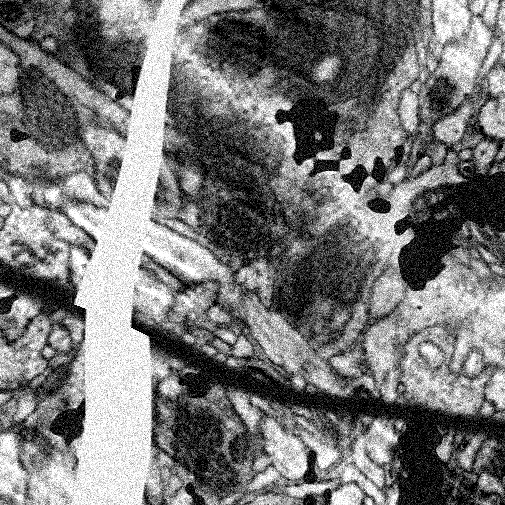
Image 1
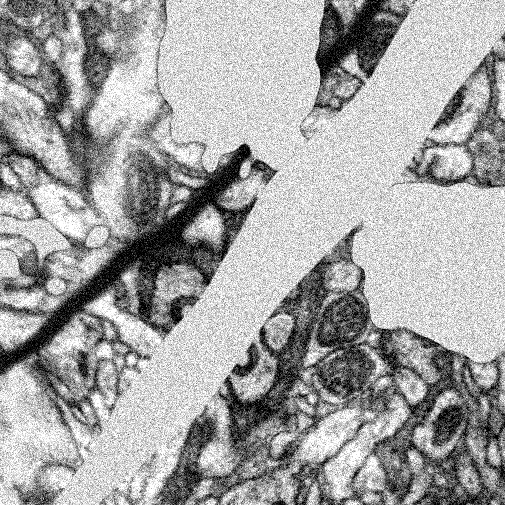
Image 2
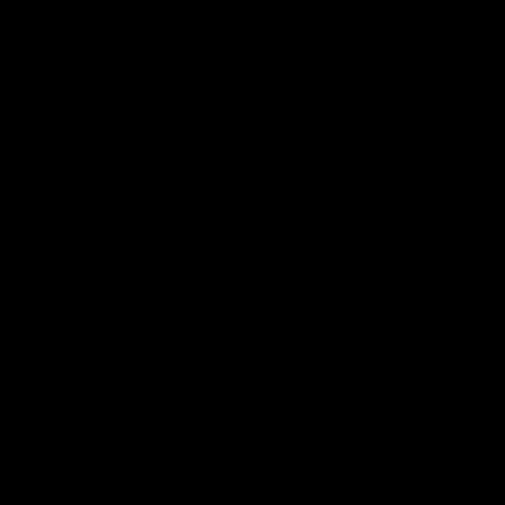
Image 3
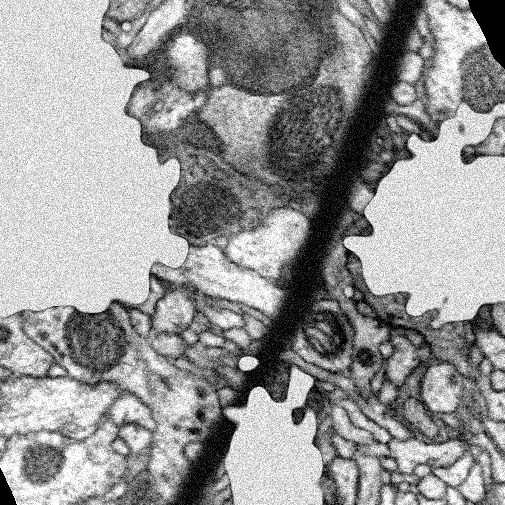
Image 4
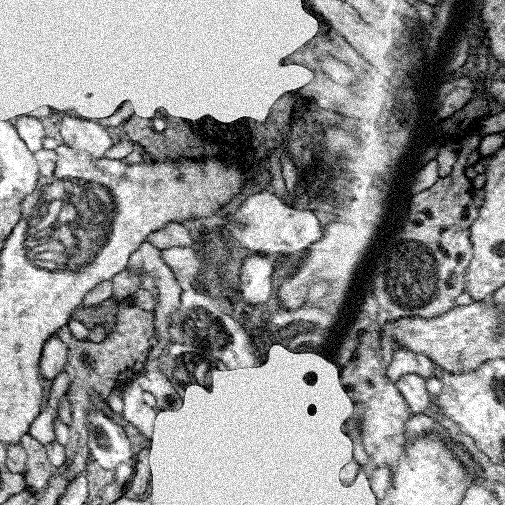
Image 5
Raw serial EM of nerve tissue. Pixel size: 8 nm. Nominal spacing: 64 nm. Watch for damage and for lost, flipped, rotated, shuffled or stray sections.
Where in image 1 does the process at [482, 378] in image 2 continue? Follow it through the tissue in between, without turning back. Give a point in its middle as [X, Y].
[498, 390]

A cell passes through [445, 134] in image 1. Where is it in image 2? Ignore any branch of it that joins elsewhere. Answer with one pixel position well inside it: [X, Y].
[451, 164]

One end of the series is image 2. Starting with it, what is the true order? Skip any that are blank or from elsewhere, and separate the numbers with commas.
2, 5, 4, 1

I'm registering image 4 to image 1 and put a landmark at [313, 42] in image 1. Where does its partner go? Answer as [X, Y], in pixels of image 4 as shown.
[241, 37]

